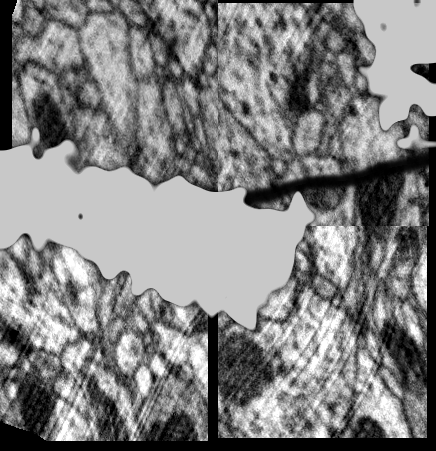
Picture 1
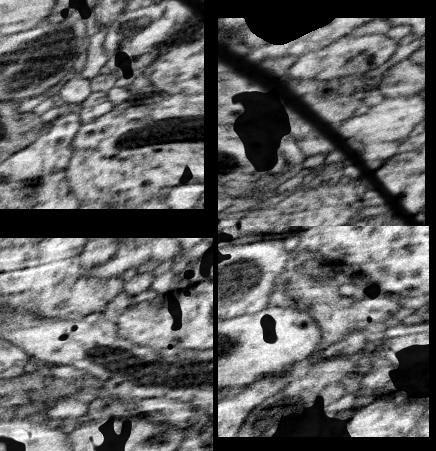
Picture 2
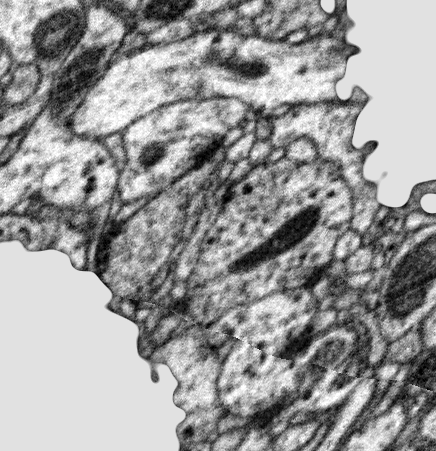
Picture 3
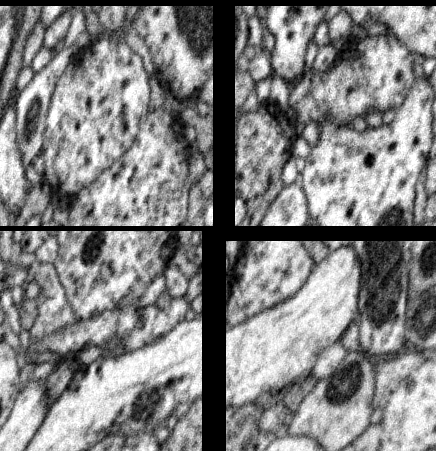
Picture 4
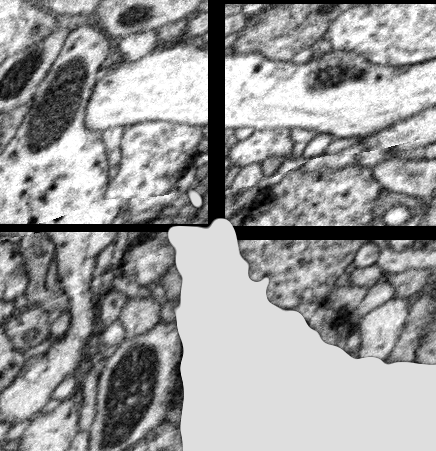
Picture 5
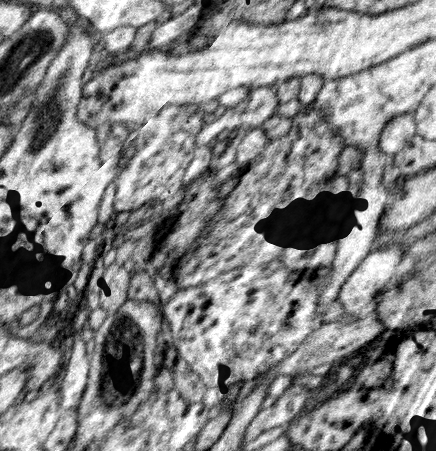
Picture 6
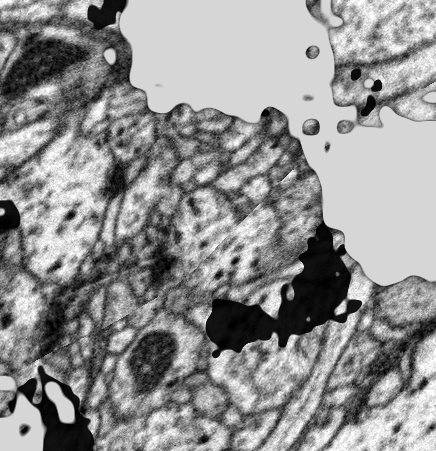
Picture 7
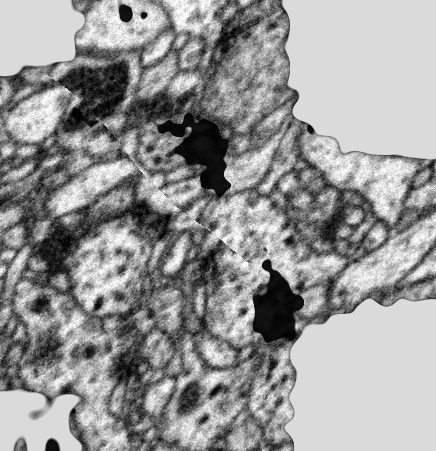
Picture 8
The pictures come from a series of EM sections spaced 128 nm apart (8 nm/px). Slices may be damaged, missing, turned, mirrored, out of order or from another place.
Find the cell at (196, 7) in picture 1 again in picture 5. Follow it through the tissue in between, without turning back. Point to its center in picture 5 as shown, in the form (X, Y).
(47, 185)

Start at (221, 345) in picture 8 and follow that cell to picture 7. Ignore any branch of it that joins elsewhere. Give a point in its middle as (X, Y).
(261, 350)

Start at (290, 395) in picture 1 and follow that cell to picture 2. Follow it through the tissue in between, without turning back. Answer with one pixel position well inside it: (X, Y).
(24, 254)

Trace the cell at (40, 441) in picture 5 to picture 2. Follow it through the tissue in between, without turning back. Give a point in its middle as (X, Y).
(396, 118)

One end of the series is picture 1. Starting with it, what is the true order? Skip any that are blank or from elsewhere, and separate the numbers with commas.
1, 2, 3, 4, 5, 6, 7, 8

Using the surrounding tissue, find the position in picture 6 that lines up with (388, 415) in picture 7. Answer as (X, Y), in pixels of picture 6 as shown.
(368, 395)

